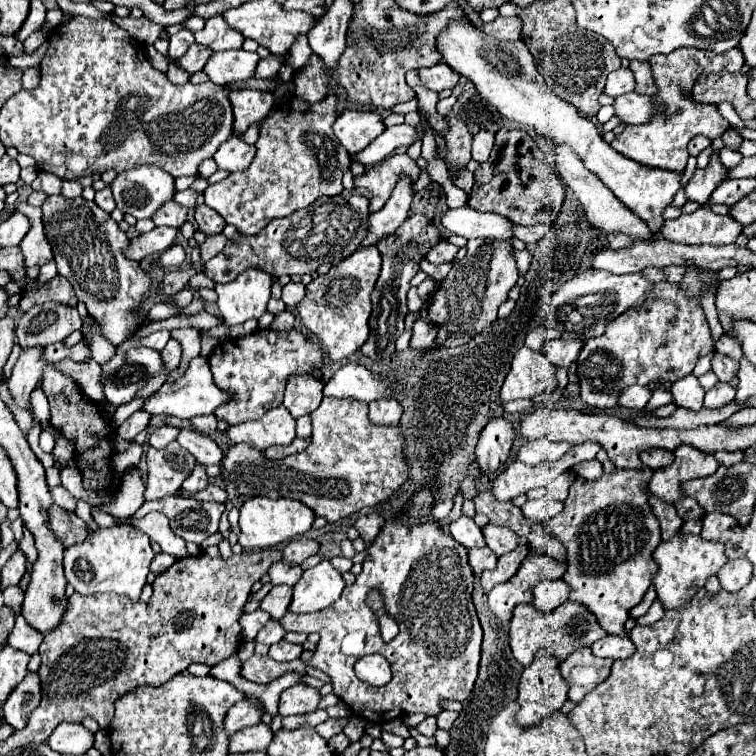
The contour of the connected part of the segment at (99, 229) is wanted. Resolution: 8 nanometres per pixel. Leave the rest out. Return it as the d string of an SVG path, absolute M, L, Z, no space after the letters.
M52 195L42 205L42 221L58 273L72 283L76 297L86 305L110 343L120 345L152 323L146 315L138 313L146 293L154 287L152 275L142 269L140 263L126 259L124 249L126 243L130 243L130 237L120 231L110 213L84 197L68 199L64 195Z

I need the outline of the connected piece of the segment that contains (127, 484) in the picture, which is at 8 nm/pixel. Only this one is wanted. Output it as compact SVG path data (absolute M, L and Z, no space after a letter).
M137 468L127 469L122 477L120 491L117 491L118 497L109 505L101 505L98 508L112 516L127 518L135 514L135 512L145 502L144 491L145 485L142 482L141 472Z

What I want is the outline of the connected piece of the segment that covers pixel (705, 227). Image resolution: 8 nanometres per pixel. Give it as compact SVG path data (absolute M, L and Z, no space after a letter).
M700 207L690 215L664 221L660 235L682 245L730 245L740 231L742 225L730 215L716 215L708 207Z

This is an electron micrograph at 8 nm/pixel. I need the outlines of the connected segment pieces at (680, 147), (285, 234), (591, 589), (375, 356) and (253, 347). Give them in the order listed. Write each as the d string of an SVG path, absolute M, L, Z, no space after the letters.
M680 47L678 51L666 53L666 55L654 55L654 59L648 61L652 67L654 83L658 91L652 95L654 99L654 119L650 123L642 125L626 125L626 129L616 135L616 139L610 143L616 151L622 155L650 167L662 167L672 171L682 171L688 161L688 141L696 135L704 135L708 139L720 139L724 131L730 129L730 123L720 115L716 105L704 105L692 99L692 87L700 75L708 73L738 73L744 65L744 55L740 47L734 47L732 51L716 53L706 49L694 49L694 47Z
M340 195L320 197L310 207L270 221L268 227L258 235L244 235L240 243L228 241L218 255L206 261L204 273L216 283L230 283L246 269L262 269L270 277L316 273L320 265L336 265L362 245L368 215L368 199L364 195L352 195L346 199Z
M616 467L612 473L604 473L596 481L586 481L578 477L572 483L570 493L564 501L562 515L556 515L544 523L548 531L552 531L568 551L566 555L568 569L562 579L572 587L570 599L584 605L598 619L598 623L604 627L606 633L618 637L626 637L624 623L630 619L630 609L644 599L658 571L656 563L652 561L652 555L660 543L660 523L648 503L648 493L646 493L646 485L652 473L654 469L648 467L640 469Z
M414 213L410 215L394 235L388 235L386 239L380 239L376 247L382 253L382 271L376 281L376 287L372 291L372 317L370 317L370 337L362 345L362 353L368 355L372 361L388 359L396 349L396 339L404 333L404 317L408 313L406 309L406 293L410 289L412 277L418 273L420 261L430 253L430 249L442 239L440 229L424 215Z
M258 329L252 335L224 341L210 355L210 369L214 375L214 383L234 393L234 399L218 407L214 415L218 419L228 421L228 425L258 419L268 409L278 407L282 403L284 385L290 375L310 373L312 367L322 367L322 351L318 343L308 341L296 329L292 331Z

